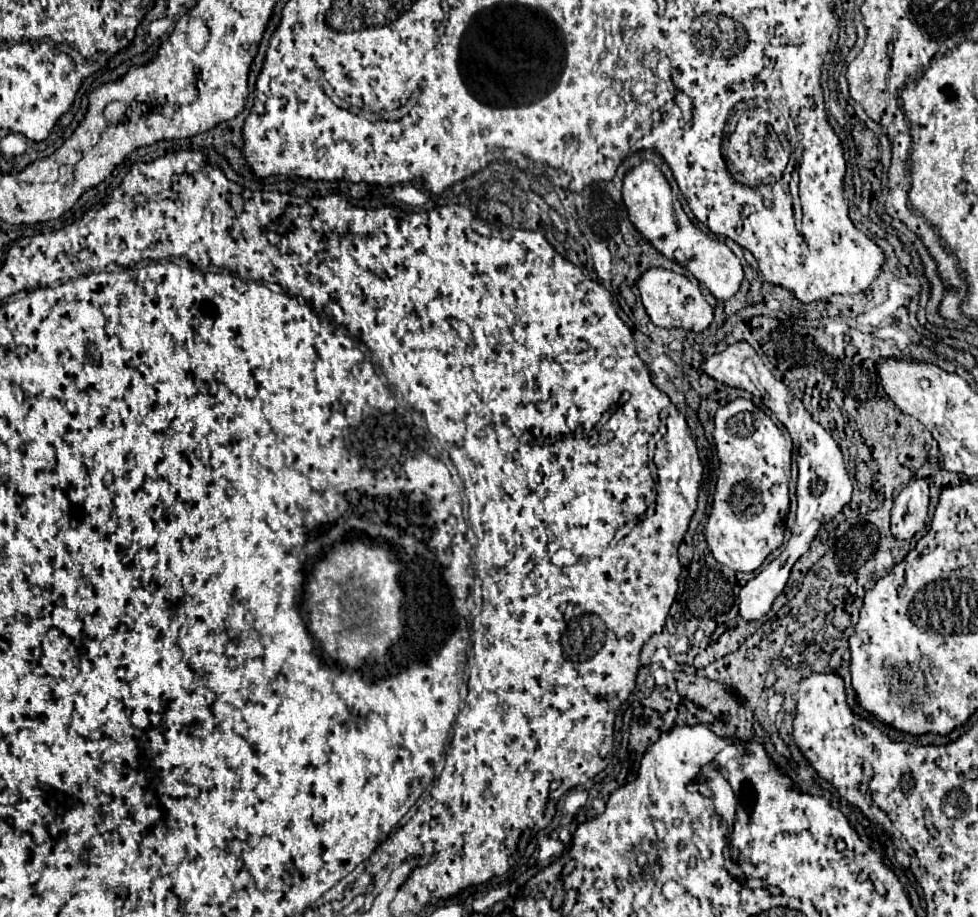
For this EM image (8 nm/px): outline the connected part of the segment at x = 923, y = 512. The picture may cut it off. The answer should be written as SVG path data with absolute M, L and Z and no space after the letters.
M925 479L911 481L895 499L893 509L891 509L891 533L895 539L913 539L915 533L925 529L927 521L927 511L929 511L929 483Z

